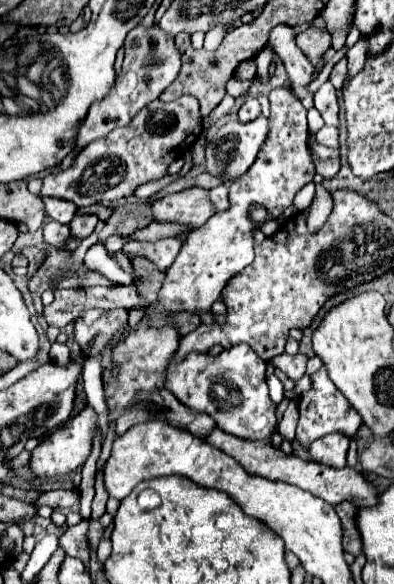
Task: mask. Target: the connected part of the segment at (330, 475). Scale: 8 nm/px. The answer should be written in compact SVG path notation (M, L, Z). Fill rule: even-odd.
M214 428L206 438L206 442L210 442L212 446L220 448L222 452L230 454L236 462L240 462L248 474L256 474L268 480L282 480L286 484L294 484L322 500L326 500L328 504L340 504L344 500L352 502L354 506L374 506L376 504L376 490L372 488L372 484L358 474L354 468L326 468L324 464L314 464L314 462L306 462L298 456L286 456L282 450L274 448L270 442L250 442L250 440L242 440L236 436L230 436L226 432L222 432L220 428Z

